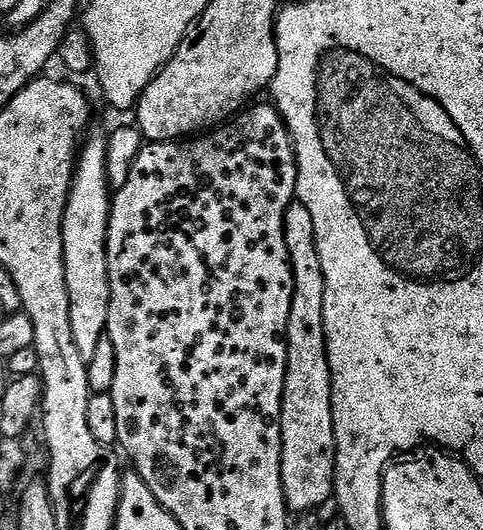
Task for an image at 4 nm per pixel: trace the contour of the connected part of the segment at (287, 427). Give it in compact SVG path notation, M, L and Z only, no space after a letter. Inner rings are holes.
M298 200L291 203L291 207L283 217L283 231L285 232L287 251L291 257L293 304L289 308L289 320L287 321L287 371L285 372L283 403L281 404L281 440L283 441L281 480L283 481L283 491L285 492L288 511L315 512L318 506L323 506L326 502L330 503L335 492L335 433L333 432L333 412L331 411L331 369L327 359L327 341L325 340L325 272L321 272L321 256L317 256L317 240L313 232L313 216L309 216L309 208L305 208L305 204L301 204Z

